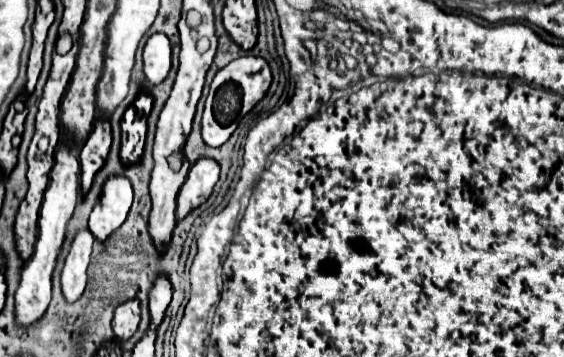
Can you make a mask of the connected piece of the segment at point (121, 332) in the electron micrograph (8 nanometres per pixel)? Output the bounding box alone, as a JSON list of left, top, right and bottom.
[112,300,140,340]

